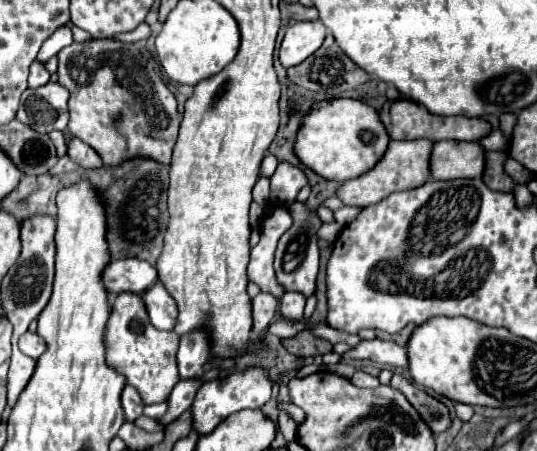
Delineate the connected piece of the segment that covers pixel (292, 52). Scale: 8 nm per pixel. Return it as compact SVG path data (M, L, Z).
M321 20L297 22L287 28L283 44L279 48L279 60L285 68L301 64L315 50L321 48L325 40L325 26Z

